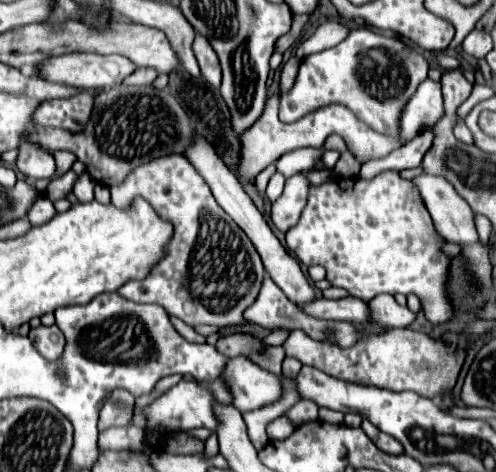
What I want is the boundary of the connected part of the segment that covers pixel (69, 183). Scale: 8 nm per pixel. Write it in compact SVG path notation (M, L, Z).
M69 170L62 177L53 180L45 190L46 197L53 203L56 200L64 199L67 194L71 193L73 186L78 179L78 175Z

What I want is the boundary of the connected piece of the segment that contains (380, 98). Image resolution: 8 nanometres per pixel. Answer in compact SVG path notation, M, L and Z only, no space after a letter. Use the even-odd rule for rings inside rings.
M352 28L350 34L336 44L334 48L322 50L318 54L312 54L302 60L294 88L280 96L280 120L282 122L296 122L306 112L312 112L324 104L348 104L360 120L364 120L370 128L376 128L378 132L396 132L396 120L400 118L400 108L404 106L404 100L416 92L418 84L426 80L428 76L428 60L408 42L402 40L380 40L380 34L368 30L368 28Z

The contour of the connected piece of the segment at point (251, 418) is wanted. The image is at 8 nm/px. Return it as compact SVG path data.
M288 396L288 400L282 400L280 404L272 404L272 408L260 408L260 412L246 412L244 414L244 422L248 426L248 436L250 436L256 450L260 450L268 444L266 424L276 420L278 416L282 416L294 402L298 402L298 400L292 400L292 396Z

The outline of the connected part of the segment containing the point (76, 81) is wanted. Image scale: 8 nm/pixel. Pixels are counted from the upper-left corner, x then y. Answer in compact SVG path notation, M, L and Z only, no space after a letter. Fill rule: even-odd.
M72 52L68 56L56 56L42 62L44 80L56 80L60 84L72 84L76 88L112 88L122 84L136 66L118 54L100 56L86 52Z

